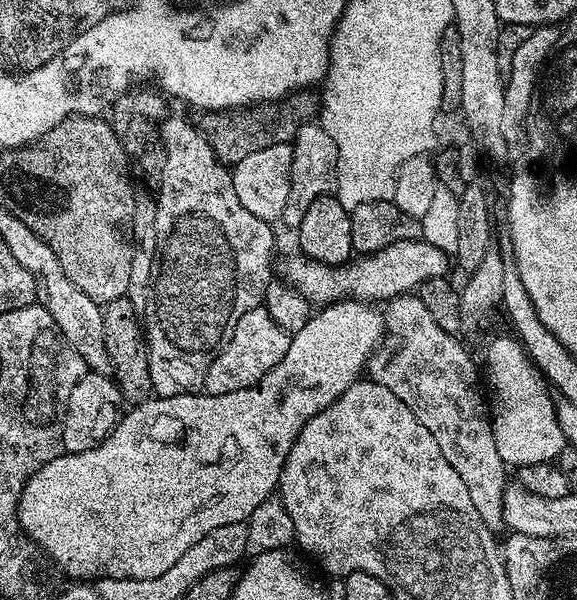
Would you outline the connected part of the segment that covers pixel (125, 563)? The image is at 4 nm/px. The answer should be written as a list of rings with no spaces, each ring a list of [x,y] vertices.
[[[339,300],[313,311],[312,317],[302,326],[302,330],[291,333],[286,354],[282,354],[282,362],[266,374],[254,386],[246,390],[234,390],[234,394],[193,394],[191,396],[165,396],[163,398],[149,398],[141,400],[135,406],[123,413],[116,421],[116,428],[102,443],[90,450],[81,452],[64,452],[58,458],[46,462],[26,482],[20,495],[20,505],[16,513],[20,516],[20,526],[24,533],[31,538],[33,544],[41,553],[44,552],[76,582],[88,582],[93,578],[105,580],[141,580],[142,578],[158,578],[158,574],[166,574],[194,542],[199,542],[210,534],[210,530],[218,530],[218,526],[230,526],[230,522],[245,522],[250,514],[261,502],[277,491],[280,475],[284,469],[286,458],[302,426],[316,412],[326,410],[343,392],[361,379],[369,357],[376,350],[384,332],[384,317],[379,311],[375,312],[371,303],[363,300]]]

